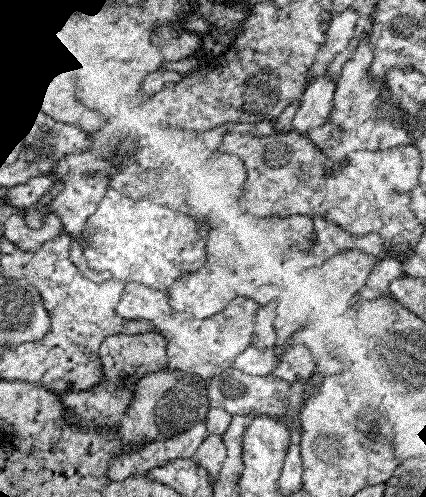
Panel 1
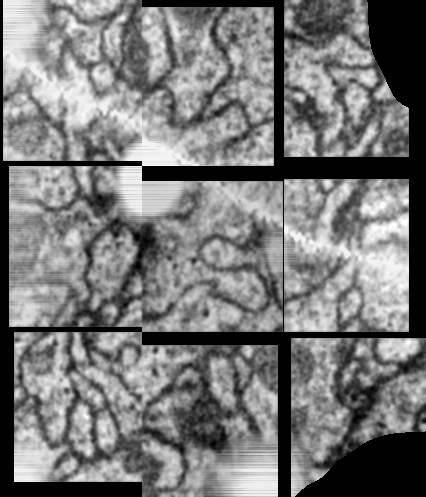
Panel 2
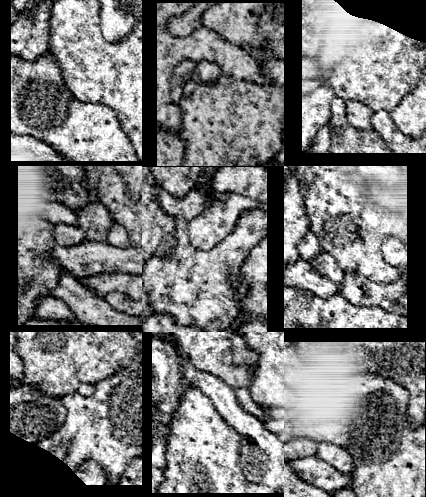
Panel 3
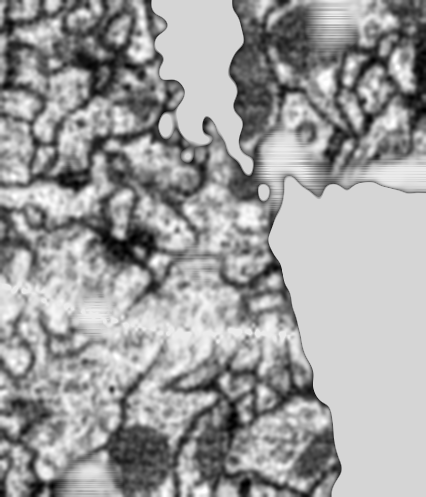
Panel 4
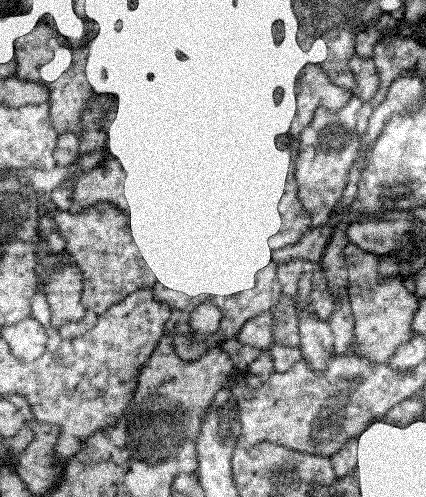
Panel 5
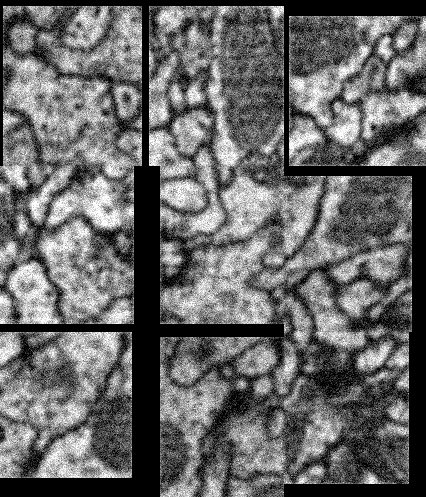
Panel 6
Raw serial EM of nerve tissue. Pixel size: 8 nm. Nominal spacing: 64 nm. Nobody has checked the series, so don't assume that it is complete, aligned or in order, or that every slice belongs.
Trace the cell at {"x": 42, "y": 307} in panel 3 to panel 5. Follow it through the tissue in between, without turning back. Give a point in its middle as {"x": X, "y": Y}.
{"x": 342, "y": 323}

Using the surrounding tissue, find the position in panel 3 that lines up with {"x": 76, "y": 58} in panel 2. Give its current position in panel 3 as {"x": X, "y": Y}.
{"x": 38, "y": 246}

